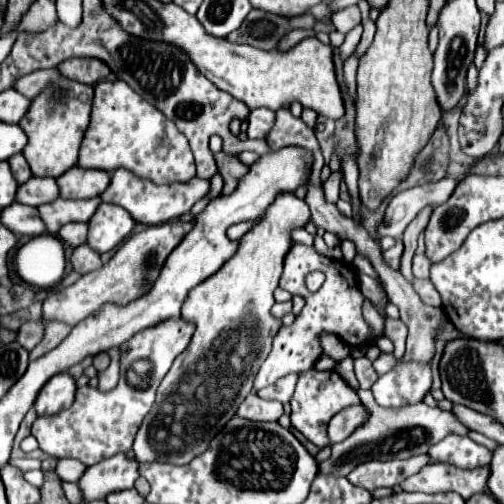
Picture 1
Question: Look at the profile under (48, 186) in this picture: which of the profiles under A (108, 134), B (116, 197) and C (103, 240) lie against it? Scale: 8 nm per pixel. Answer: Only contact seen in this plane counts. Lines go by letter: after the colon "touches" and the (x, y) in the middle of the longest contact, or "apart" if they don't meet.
A: apart
B: apart
C: apart

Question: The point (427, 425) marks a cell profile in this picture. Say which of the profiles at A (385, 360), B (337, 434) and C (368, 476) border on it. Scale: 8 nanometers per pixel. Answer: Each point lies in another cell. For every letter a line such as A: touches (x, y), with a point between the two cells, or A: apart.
A: apart
B: touches (350, 434)
C: touches (384, 460)

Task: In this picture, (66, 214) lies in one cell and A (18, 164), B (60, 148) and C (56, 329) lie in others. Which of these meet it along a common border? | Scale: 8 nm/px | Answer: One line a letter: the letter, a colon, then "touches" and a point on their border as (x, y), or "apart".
A: apart
B: apart
C: apart

